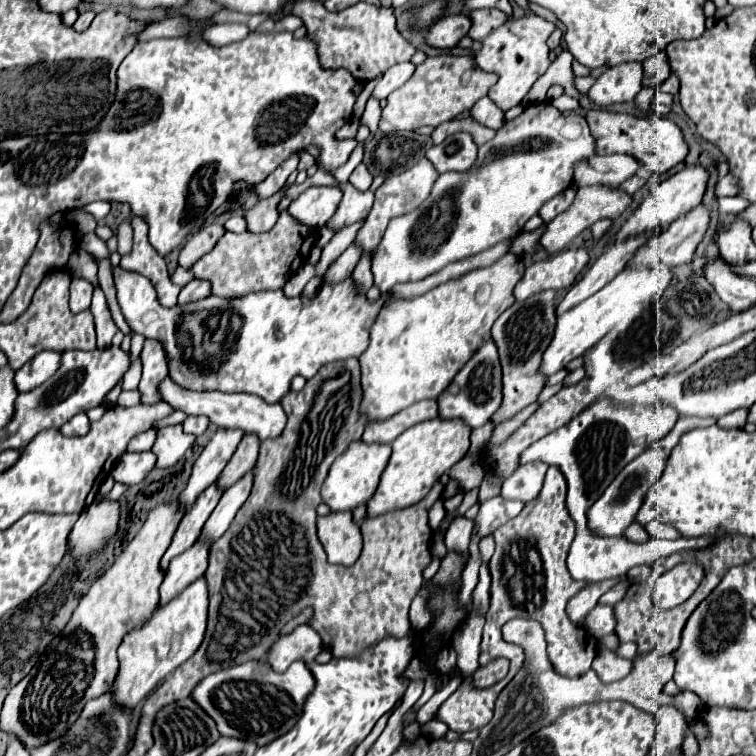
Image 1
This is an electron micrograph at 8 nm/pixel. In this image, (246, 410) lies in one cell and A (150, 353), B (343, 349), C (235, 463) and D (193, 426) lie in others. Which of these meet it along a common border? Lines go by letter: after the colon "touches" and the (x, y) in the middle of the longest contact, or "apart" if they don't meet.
A: touches (157, 388)
B: touches (222, 391)
C: touches (255, 434)
D: touches (201, 415)

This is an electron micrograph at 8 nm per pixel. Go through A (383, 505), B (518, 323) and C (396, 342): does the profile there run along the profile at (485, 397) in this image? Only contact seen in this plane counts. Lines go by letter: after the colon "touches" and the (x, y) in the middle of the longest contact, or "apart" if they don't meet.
A: touches (456, 418)
B: touches (501, 376)
C: touches (462, 367)

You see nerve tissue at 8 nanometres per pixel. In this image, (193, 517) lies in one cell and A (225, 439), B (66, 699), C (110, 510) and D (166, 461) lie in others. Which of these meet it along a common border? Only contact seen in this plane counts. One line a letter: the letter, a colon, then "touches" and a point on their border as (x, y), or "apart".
A: touches (200, 493)
B: touches (170, 543)
C: apart
D: apart

